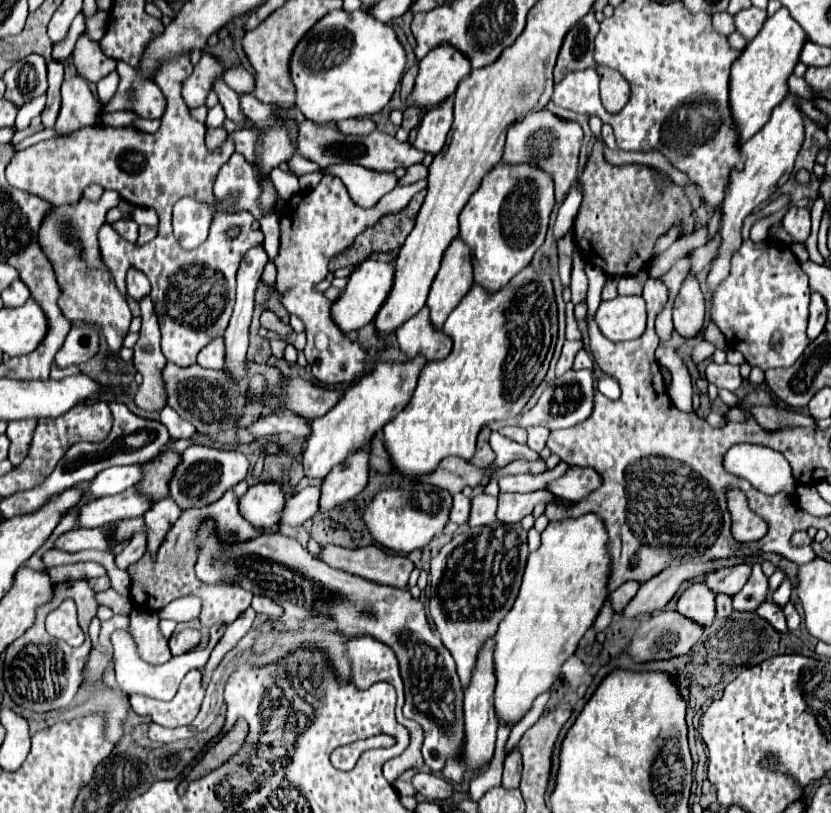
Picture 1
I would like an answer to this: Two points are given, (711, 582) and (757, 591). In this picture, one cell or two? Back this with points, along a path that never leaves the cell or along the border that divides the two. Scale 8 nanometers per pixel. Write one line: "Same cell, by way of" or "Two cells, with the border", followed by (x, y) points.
Two cells, with the border (732, 598), (733, 595), (739, 593), (739, 591), (745, 586), (745, 583), (747, 583), (747, 581), (749, 580), (749, 577), (752, 573), (752, 566)

